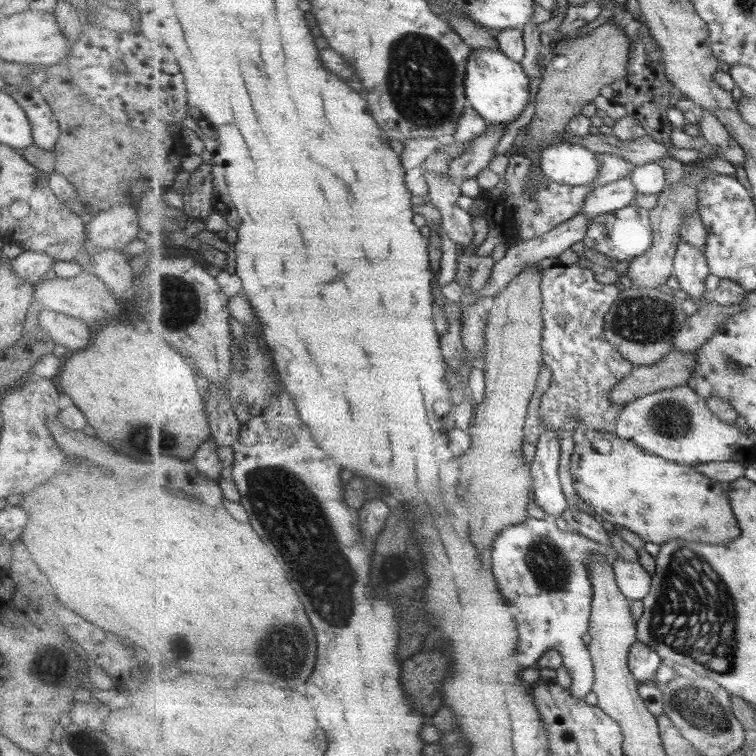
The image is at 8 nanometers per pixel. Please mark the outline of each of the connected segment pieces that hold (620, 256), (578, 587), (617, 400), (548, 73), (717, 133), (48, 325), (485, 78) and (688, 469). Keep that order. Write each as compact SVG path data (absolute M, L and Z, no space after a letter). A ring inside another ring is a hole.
M636 204L622 208L613 213L599 214L594 218L584 244L587 248L593 248L612 260L631 262L638 256L643 256L654 243L654 228L651 222L650 211Z
M529 517L525 523L504 528L498 534L492 548L491 566L519 624L520 645L516 657L523 670L537 666L547 651L558 650L572 678L570 693L583 699L593 690L594 660L590 648L584 647L581 641L590 630L595 598L590 560L603 559L614 566L619 557L613 546L599 544L580 532L561 531L548 518Z
M671 352L661 362L652 366L635 366L611 393L615 405L627 406L645 396L687 386L696 374L697 354L695 352Z
M605 22L601 26L593 29L588 35L584 37L578 37L573 34L561 34L558 31L554 31L550 34L552 37L551 45L545 50L545 61L543 62L543 78L539 86L539 91L536 94L536 112L532 123L523 130L522 137L518 141L521 147L527 147L521 154L532 160L532 175L530 176L530 184L526 186L528 188L528 194L534 193L539 185L546 183L549 178L542 173L541 156L542 152L539 147L540 142L543 140L550 140L553 145L557 140L560 132L567 130L568 124L574 121L577 116L580 116L588 104L591 104L597 96L602 95L602 88L615 84L624 78L627 78L630 73L630 64L632 61L631 56L631 41L627 36L626 30L620 27L617 23ZM559 56L565 56L568 59L568 66L562 70L556 70L553 68L553 58Z
M701 107L700 131L719 156L723 156L731 164L740 164L745 168L746 152L731 136L731 133L719 122L717 116L710 110Z
M43 308L37 312L37 326L55 345L70 352L85 348L91 340L93 326L78 318Z
M475 48L468 62L466 78L467 98L471 107L490 123L503 124L519 120L531 100L531 79L523 65L511 60L495 48Z
M576 420L576 424L572 434L573 451L569 457L568 470L576 494L604 520L612 525L620 524L641 536L646 542L658 545L681 538L688 541L723 544L741 534L742 527L738 523L738 516L734 513L730 501L728 483L711 480L711 477L705 476L691 465L664 460L639 448L632 440L625 440L615 433L603 434L611 439L613 445L609 453L600 454L591 444L591 440L599 435L598 432L587 428L580 420Z

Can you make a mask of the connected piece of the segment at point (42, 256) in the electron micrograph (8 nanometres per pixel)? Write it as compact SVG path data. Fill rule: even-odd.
M28 249L10 259L9 265L15 276L29 284L36 284L45 277L45 272L51 268L54 261L48 252Z

